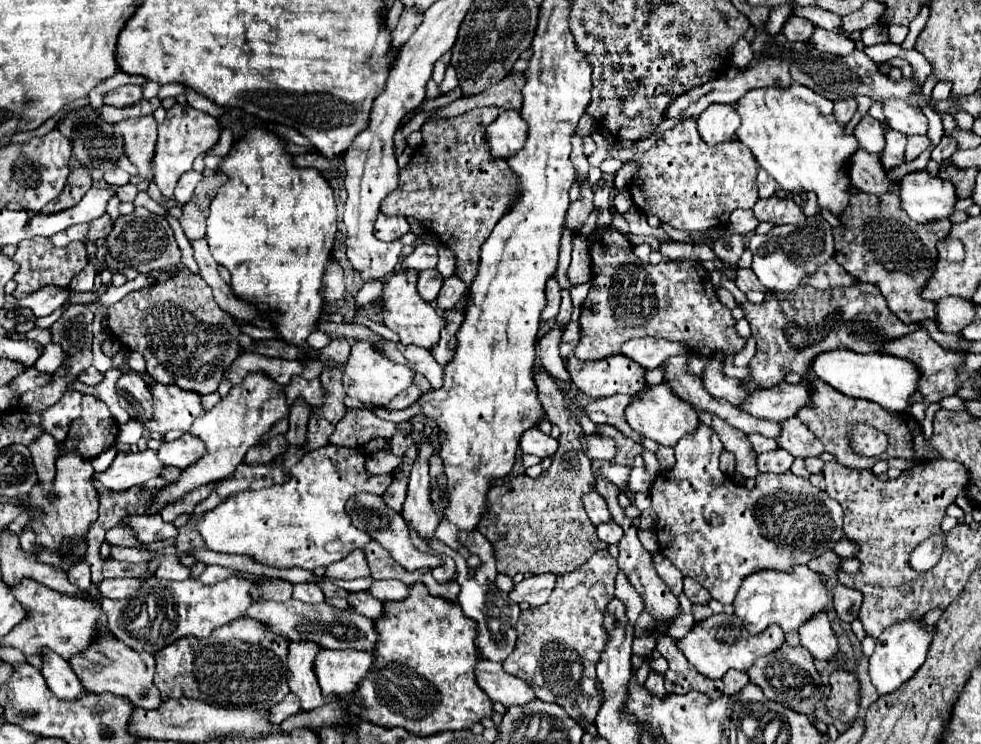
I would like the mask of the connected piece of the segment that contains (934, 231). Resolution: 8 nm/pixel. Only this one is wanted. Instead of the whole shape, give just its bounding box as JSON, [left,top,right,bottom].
[834,192,948,324]

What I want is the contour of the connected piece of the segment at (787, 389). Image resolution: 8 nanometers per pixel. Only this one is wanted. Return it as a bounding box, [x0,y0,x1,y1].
[740,378,812,422]

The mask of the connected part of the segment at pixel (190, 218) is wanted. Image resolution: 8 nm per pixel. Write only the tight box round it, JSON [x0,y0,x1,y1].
[180,174,226,240]

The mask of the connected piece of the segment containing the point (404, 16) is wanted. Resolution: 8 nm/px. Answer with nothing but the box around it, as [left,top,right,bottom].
[392,6,422,48]

